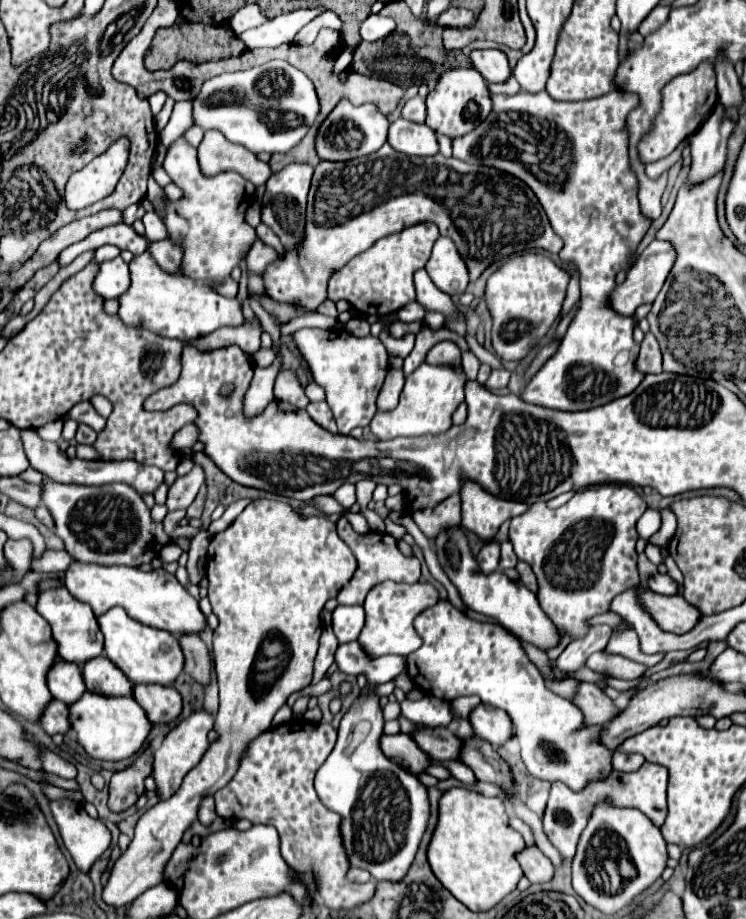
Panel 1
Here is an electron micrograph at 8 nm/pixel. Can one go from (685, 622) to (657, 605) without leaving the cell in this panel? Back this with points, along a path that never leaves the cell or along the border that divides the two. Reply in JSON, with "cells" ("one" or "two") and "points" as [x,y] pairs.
{"cells":"one","points":[[680,613]]}

